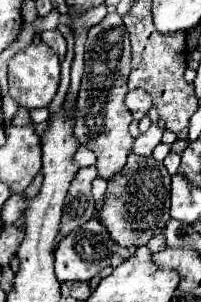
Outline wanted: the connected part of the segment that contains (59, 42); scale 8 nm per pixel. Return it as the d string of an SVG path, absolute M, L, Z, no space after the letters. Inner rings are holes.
M47 30L47 32L41 32L41 40L43 40L49 48L53 48L53 50L59 54L59 58L61 58L61 60L65 58L67 42L65 42L65 38L61 36L61 32L59 32L59 30Z

